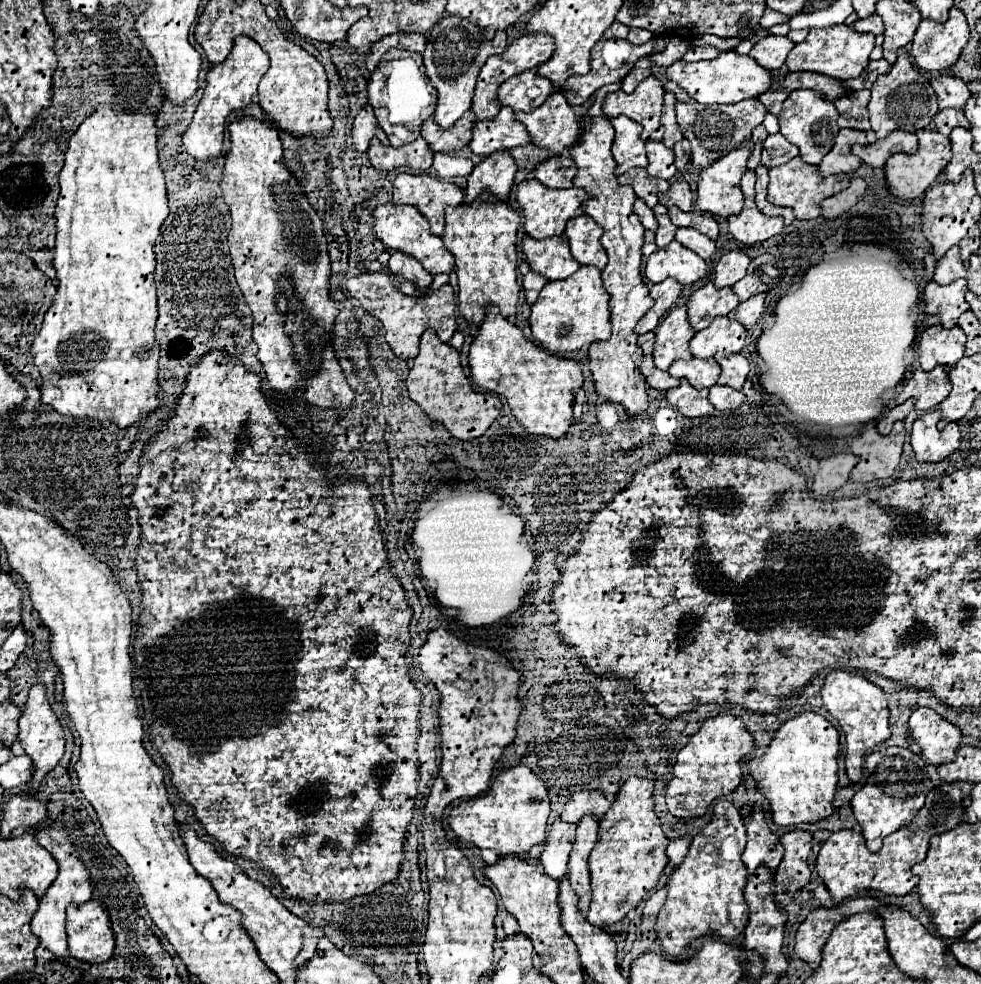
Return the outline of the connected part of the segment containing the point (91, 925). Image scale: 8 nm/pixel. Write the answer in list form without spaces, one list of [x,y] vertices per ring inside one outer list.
[[[88,900],[84,904],[70,904],[66,908],[66,914],[70,956],[92,964],[108,962],[114,950],[114,936],[102,904],[96,900]]]

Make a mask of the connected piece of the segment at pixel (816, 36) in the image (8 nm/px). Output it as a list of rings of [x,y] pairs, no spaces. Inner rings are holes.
[[[840,24],[834,28],[812,28],[808,38],[790,50],[786,64],[790,72],[812,70],[812,72],[822,72],[832,78],[850,80],[850,78],[860,76],[860,72],[868,66],[868,56],[872,48],[874,48],[874,34],[860,34],[846,24]]]

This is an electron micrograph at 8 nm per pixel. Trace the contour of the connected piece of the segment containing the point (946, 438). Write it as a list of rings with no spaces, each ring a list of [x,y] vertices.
[[[932,410],[914,420],[912,426],[912,448],[918,462],[942,462],[952,456],[960,446],[960,428],[950,422],[944,430],[938,430],[940,412]]]

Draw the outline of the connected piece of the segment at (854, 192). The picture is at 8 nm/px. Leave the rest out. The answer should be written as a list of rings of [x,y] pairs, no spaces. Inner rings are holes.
[[[852,176],[852,182],[840,194],[834,194],[822,200],[822,212],[826,218],[838,218],[840,214],[848,212],[866,192],[866,182],[860,176]]]

